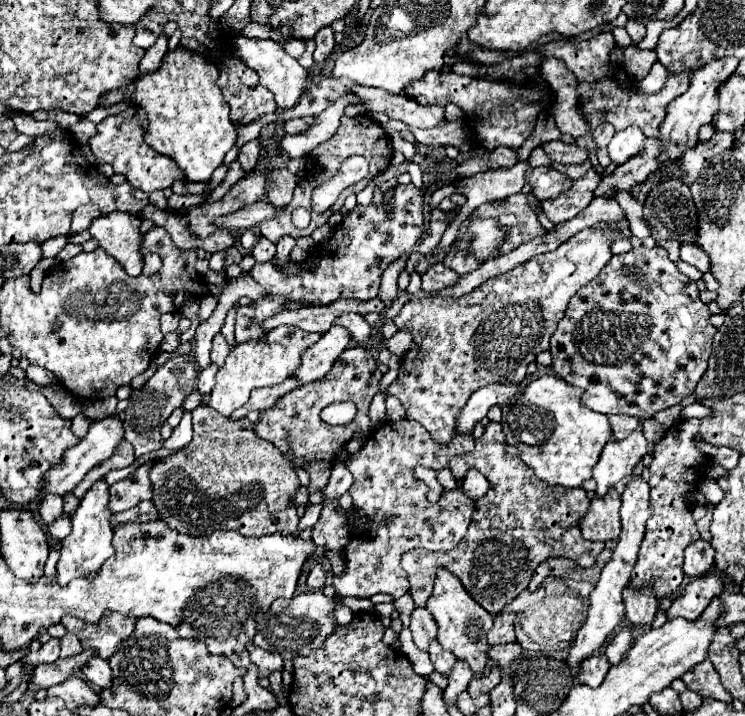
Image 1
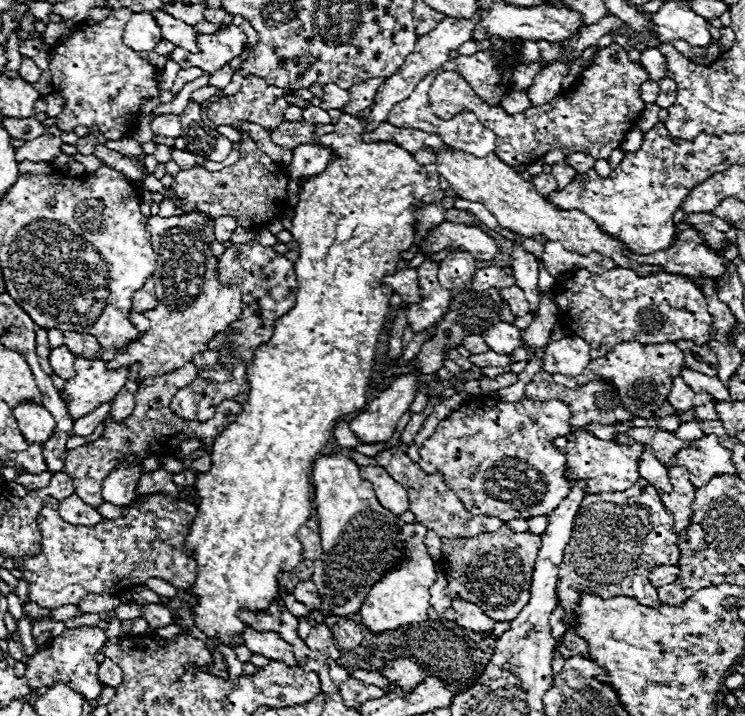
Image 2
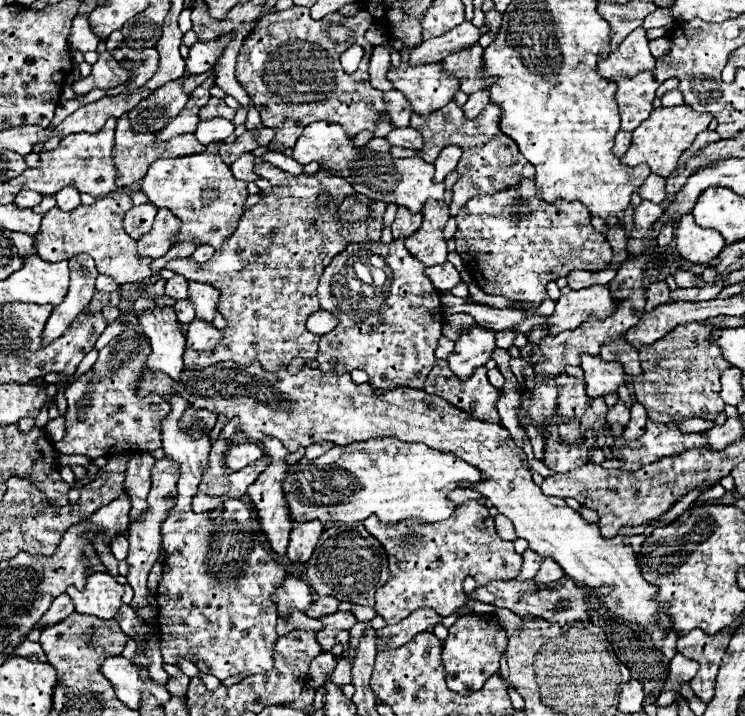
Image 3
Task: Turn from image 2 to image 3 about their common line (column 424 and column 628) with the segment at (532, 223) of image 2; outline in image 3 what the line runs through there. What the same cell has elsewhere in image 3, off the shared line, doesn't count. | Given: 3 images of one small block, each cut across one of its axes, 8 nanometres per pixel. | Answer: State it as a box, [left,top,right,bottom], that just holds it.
[620,106,712,178]

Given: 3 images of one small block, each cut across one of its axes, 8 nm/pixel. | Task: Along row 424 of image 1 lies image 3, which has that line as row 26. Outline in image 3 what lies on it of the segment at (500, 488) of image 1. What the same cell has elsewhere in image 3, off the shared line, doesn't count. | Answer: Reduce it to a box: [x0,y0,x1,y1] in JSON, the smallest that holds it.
[486,8,502,32]

